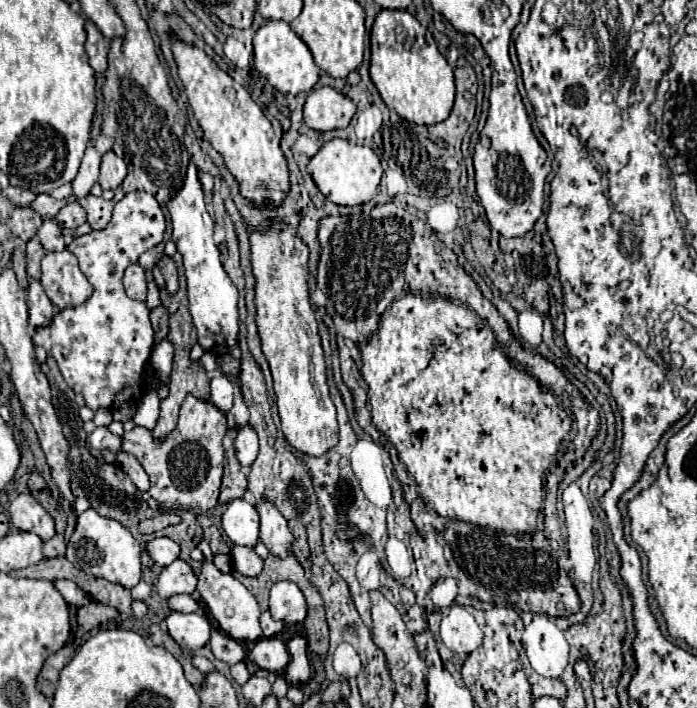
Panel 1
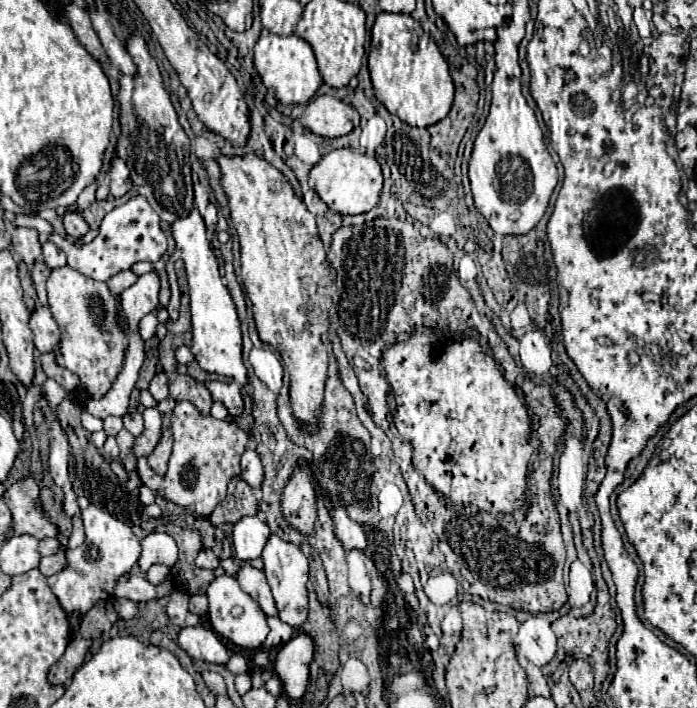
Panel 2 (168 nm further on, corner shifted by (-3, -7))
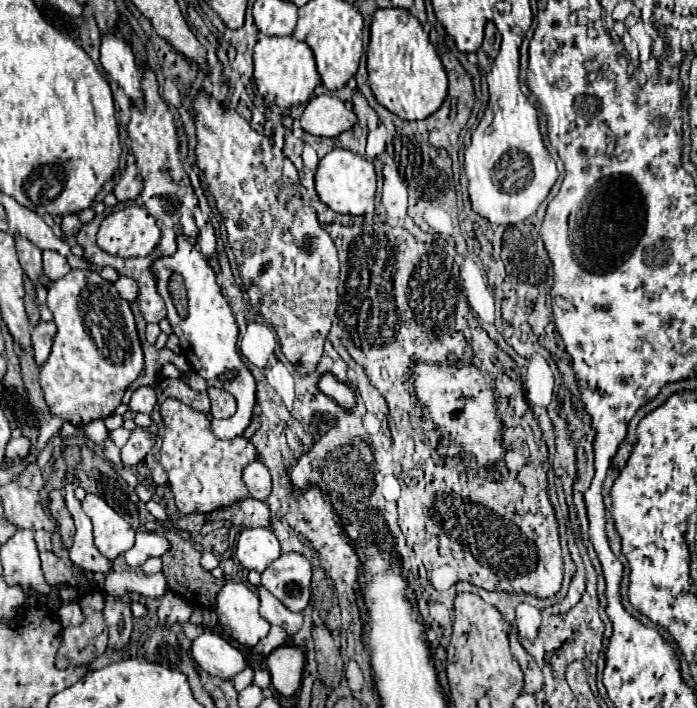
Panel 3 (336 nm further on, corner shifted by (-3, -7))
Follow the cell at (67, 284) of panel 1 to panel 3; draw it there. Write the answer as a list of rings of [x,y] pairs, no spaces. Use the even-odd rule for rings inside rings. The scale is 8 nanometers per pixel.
[[[71,269],[63,279],[51,283],[47,305],[57,325],[51,355],[41,367],[41,387],[49,413],[73,425],[113,415],[125,389],[143,369],[143,351],[129,301],[97,271]]]

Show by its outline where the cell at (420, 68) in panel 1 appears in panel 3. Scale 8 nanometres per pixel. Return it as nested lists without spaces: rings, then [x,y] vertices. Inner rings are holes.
[[[377,9],[367,49],[369,87],[375,99],[401,119],[425,119],[435,113],[447,95],[447,73],[429,35],[405,9]]]

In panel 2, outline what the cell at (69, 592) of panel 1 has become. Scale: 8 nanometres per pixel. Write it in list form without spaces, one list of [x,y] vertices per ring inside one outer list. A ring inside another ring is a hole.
[[[89,505],[83,511],[83,523],[83,545],[79,545],[77,549],[67,549],[67,569],[47,579],[50,589],[59,599],[66,614],[75,611],[85,614],[97,601],[113,597],[119,577],[129,575],[141,557],[141,543],[133,535],[131,527],[101,511],[99,507]]]

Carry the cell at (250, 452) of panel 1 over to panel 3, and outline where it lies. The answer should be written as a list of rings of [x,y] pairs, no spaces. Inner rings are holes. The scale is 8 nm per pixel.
[[[253,461],[245,471],[243,471],[243,481],[249,489],[249,495],[253,499],[265,501],[271,493],[271,475],[269,469],[261,461]]]

